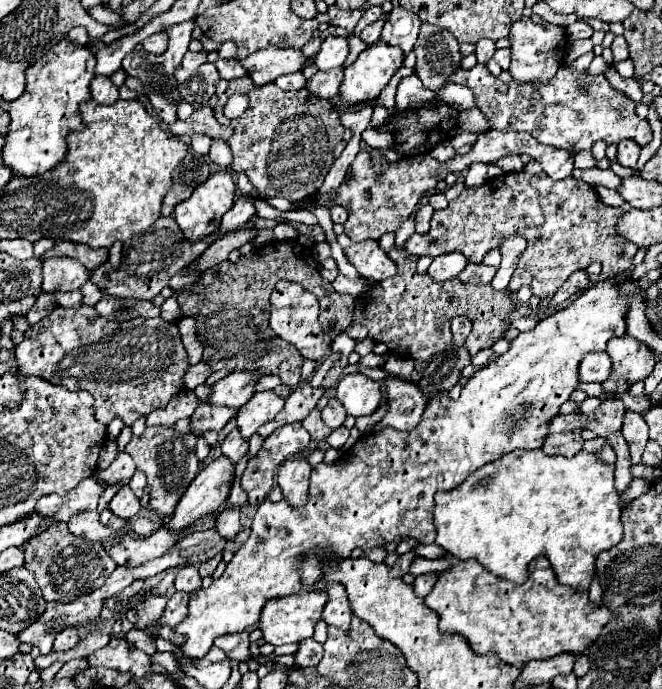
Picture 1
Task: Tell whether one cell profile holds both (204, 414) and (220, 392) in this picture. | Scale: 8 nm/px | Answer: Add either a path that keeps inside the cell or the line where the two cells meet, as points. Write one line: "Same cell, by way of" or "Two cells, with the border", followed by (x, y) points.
Two cells, with the border (198, 404), (208, 403), (209, 405), (216, 405), (217, 407), (232, 407), (238, 410)

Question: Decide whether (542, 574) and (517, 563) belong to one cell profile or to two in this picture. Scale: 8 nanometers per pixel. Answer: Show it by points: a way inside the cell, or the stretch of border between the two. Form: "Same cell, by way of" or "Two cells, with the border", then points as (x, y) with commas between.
Two cells, with the border (463, 560), (473, 558), (486, 570), (489, 570), (489, 573), (495, 575), (495, 577), (508, 579), (516, 584), (523, 584), (526, 581), (530, 569)

